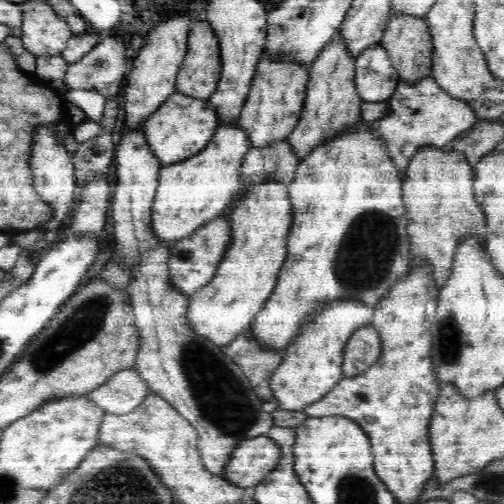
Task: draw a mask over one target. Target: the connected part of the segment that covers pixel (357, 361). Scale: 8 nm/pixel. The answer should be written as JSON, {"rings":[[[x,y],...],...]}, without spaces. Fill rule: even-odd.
{"rings":[[[370,325],[358,328],[343,348],[342,375],[347,378],[364,374],[381,357],[378,332]]]}

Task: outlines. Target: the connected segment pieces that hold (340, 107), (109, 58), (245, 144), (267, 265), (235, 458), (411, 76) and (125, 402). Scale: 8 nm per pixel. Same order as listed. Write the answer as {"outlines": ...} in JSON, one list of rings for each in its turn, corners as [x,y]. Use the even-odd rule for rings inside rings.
{"outlines":[[[[337,34],[327,42],[318,56],[311,62],[307,82],[304,110],[298,124],[287,137],[297,151],[298,162],[309,152],[326,141],[326,138],[342,134],[344,130],[354,130],[361,119],[362,98],[354,84],[355,60],[346,49],[345,38]]],[[[120,38],[99,39],[80,62],[69,64],[62,81],[69,89],[98,91],[109,99],[119,96],[124,74],[128,74],[126,48]]],[[[239,120],[222,122],[216,127],[210,142],[198,154],[161,167],[152,210],[154,233],[161,238],[161,242],[172,246],[216,215],[222,215],[230,202],[233,202],[238,186],[241,186],[242,164],[250,149],[249,134],[242,129]]],[[[266,181],[248,187],[234,202],[229,218],[233,242],[230,242],[214,278],[190,295],[191,304],[187,311],[191,328],[220,346],[230,344],[246,332],[274,293],[278,274],[288,254],[289,232],[294,218],[287,186],[280,181]]],[[[263,435],[242,443],[225,467],[228,484],[240,488],[253,488],[265,480],[282,459],[282,447]]],[[[412,13],[390,17],[379,44],[386,49],[392,65],[398,71],[398,82],[413,85],[419,80],[431,76],[434,47],[429,22],[425,17],[418,17]]],[[[130,367],[116,372],[106,384],[91,390],[88,395],[105,413],[119,415],[138,408],[149,393],[141,374]]]]}

